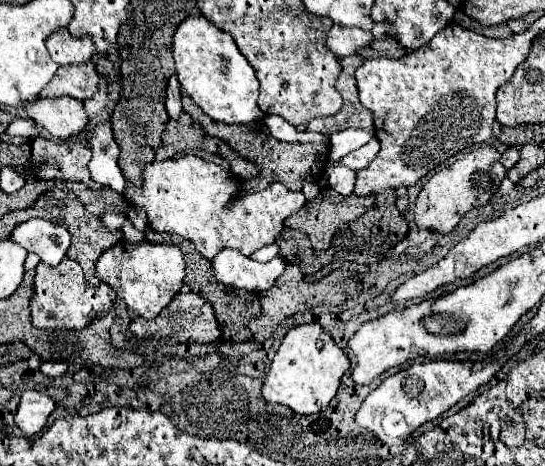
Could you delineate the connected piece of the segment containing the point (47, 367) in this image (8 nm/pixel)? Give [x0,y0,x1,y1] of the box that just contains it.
[40,361,68,377]

